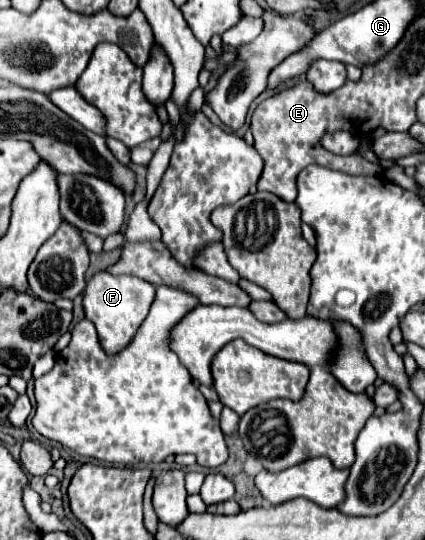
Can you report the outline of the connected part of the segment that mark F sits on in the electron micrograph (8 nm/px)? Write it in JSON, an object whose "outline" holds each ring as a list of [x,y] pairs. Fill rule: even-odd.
{"outline":[[[99,271],[87,281],[87,287],[83,291],[83,311],[85,317],[95,325],[99,341],[109,355],[119,353],[133,339],[137,327],[147,317],[153,297],[155,297],[155,287],[131,275],[111,275],[107,271]]]}

